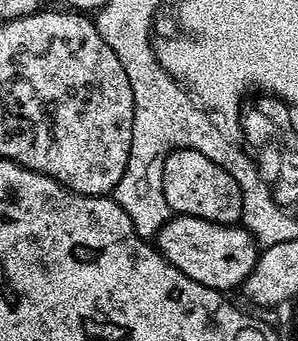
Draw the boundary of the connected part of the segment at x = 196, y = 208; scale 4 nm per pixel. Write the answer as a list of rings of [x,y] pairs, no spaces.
[[[190,147],[171,151],[164,162],[162,189],[169,212],[215,223],[236,225],[241,222],[242,193],[238,189],[238,181],[234,181],[234,177],[222,169],[220,162],[210,161],[210,157],[201,151],[193,151]]]

